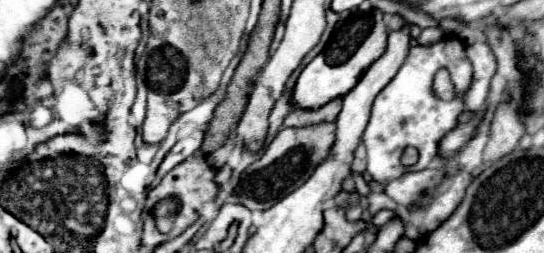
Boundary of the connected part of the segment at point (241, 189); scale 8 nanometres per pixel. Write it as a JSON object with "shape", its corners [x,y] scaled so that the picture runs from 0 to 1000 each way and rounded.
{"shape":[[[586,486],[572,502],[531,502],[513,518],[498,573],[483,589],[480,621],[447,676],[443,715],[436,731],[439,810],[454,818],[458,834],[483,834],[502,818],[535,755],[542,755],[542,739],[557,731],[564,692],[572,692],[572,676],[579,668],[579,644],[586,644],[586,628],[594,628],[594,613],[601,613],[601,597],[608,589],[612,510],[612,486]]]}

